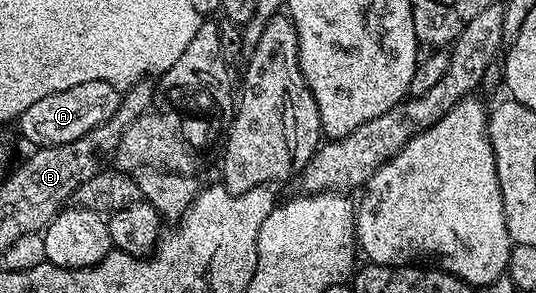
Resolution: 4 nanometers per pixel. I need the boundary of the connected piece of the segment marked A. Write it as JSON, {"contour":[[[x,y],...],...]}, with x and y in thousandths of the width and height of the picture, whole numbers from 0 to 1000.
{"contour":[[[162,276],[67,341],[37,389],[30,427],[62,502],[101,502],[146,478],[147,464],[194,420],[218,379],[224,338],[222,304],[201,276]]]}

